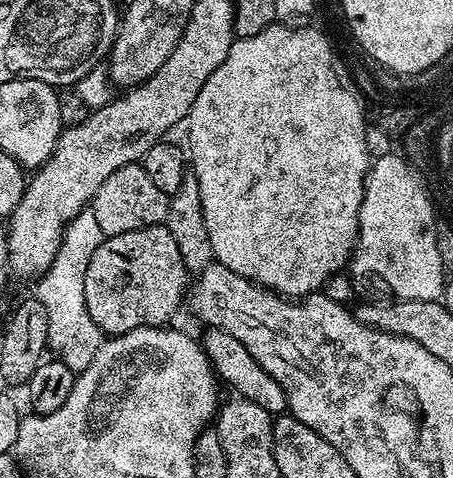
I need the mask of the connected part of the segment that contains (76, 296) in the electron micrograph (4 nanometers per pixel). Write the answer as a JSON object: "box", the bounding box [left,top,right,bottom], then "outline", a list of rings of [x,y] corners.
{"box":[34,207,104,375],"outline":[[[89,207],[82,210],[64,228],[64,238],[54,263],[46,272],[40,274],[35,282],[35,285],[37,285],[36,289],[34,289],[34,296],[38,299],[38,303],[42,303],[42,307],[46,307],[48,347],[51,356],[62,363],[66,363],[66,367],[70,367],[70,371],[77,375],[86,367],[90,367],[90,363],[94,363],[94,355],[102,343],[101,331],[94,323],[94,319],[90,319],[90,311],[86,311],[86,287],[84,286],[84,280],[86,279],[86,267],[90,267],[90,255],[94,255],[94,251],[98,251],[98,247],[104,242],[104,239],[104,232],[102,227],[98,227],[98,219],[94,219],[92,208]]]}

